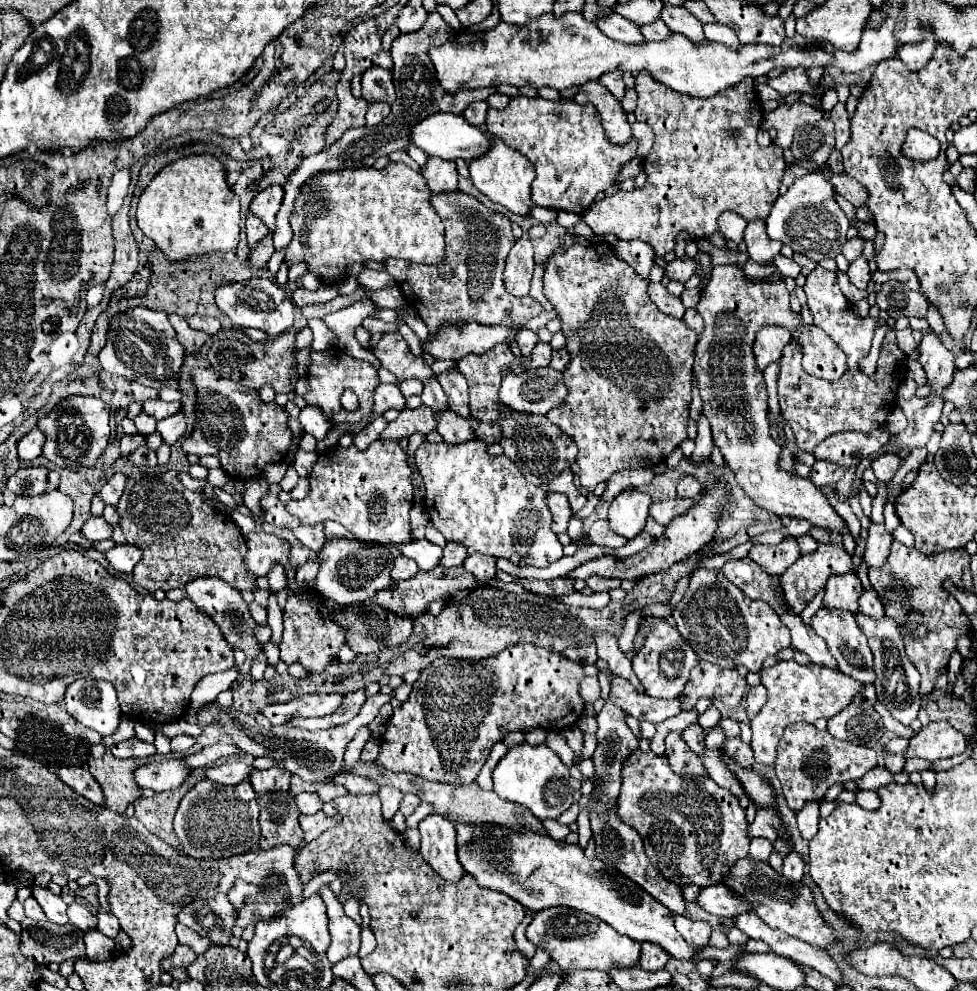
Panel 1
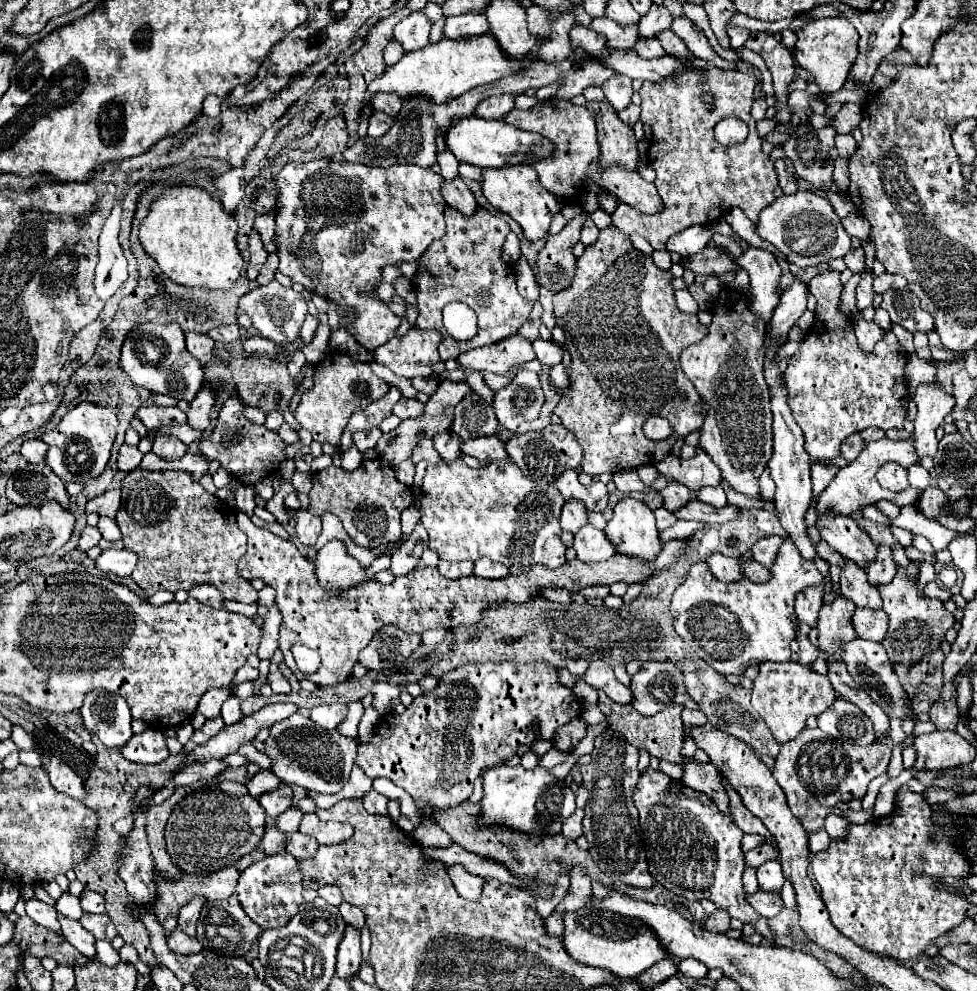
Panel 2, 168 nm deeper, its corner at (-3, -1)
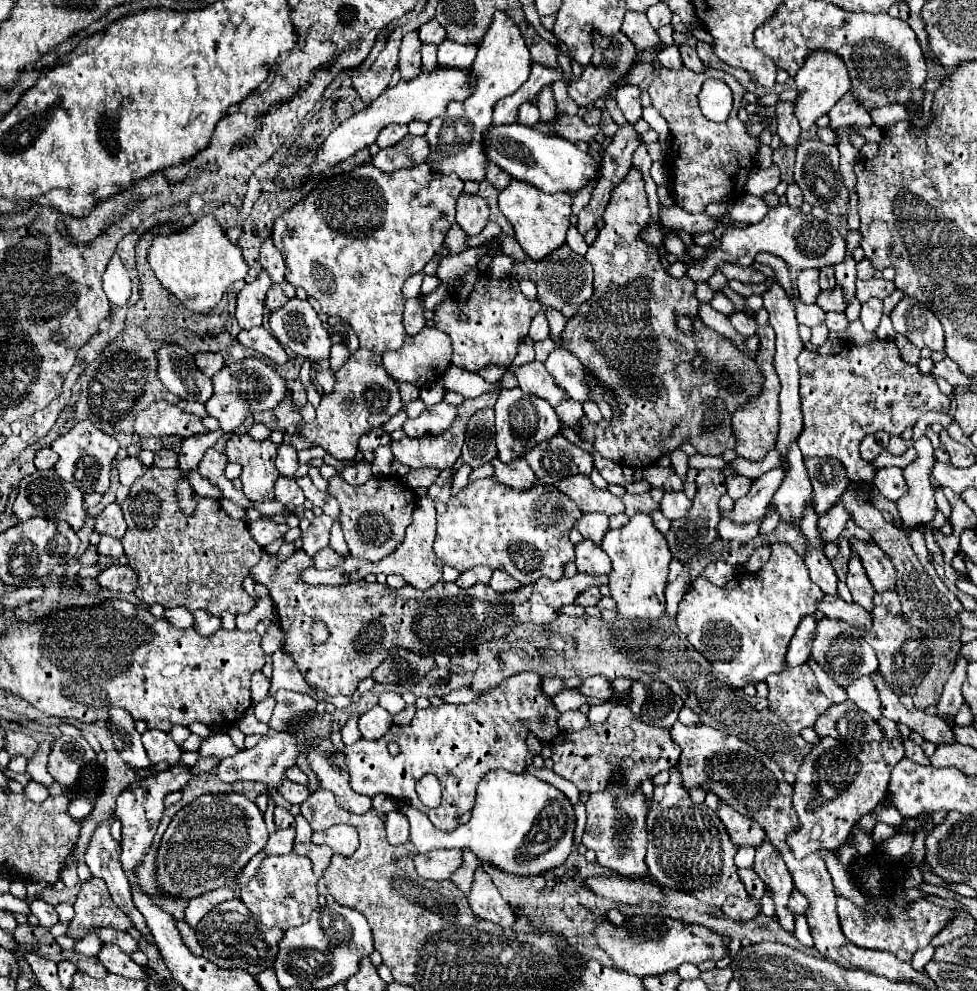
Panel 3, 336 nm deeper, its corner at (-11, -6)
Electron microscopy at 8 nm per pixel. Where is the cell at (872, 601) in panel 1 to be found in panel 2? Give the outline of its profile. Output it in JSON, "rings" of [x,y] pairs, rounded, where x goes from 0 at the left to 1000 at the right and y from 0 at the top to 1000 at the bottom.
{"rings":[[[867,567],[861,577],[861,599],[871,603],[879,614],[902,614],[902,601],[896,591],[887,587],[887,579],[875,567]]]}

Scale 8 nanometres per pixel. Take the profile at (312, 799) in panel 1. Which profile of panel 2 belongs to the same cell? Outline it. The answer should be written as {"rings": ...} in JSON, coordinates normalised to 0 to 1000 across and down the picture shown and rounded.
{"rings":[[[298,813],[294,819],[290,819],[290,821],[284,825],[284,836],[286,836],[288,840],[292,840],[292,842],[300,842],[300,840],[304,840],[306,829],[310,827],[310,823],[312,823],[310,817],[306,817],[304,813]]]}

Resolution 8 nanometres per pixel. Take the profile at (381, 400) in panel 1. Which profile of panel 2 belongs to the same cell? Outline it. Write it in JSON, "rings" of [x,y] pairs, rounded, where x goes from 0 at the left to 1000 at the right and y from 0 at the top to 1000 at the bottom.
{"rings":[[[410,402],[410,404],[404,408],[402,416],[404,416],[410,424],[415,424],[415,422],[425,422],[425,420],[433,418],[433,408],[431,408],[427,402]]]}

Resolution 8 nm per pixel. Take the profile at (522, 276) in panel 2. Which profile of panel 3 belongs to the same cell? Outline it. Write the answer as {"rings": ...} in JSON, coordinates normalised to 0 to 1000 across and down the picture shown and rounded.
{"rings":[[[564,312],[564,316],[560,316],[560,320],[562,320],[562,330],[564,330],[564,340],[572,340],[580,322],[568,312]]]}

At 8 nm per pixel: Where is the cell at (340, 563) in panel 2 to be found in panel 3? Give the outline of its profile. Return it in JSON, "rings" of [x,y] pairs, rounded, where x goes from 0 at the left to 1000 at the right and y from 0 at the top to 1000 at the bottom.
{"rings":[[[339,552],[329,554],[320,560],[322,574],[339,574],[339,570],[347,570],[347,566],[351,566],[351,562],[347,562],[347,558],[343,558]]]}

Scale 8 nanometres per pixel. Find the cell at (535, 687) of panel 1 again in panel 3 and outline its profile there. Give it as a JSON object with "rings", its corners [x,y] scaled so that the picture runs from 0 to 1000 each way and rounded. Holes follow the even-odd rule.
{"rings":[[[550,679],[527,681],[519,687],[515,687],[515,691],[507,693],[507,697],[494,697],[490,701],[490,705],[486,705],[484,709],[478,709],[478,711],[453,709],[449,713],[427,715],[427,719],[419,732],[402,732],[400,738],[394,744],[390,744],[388,748],[369,746],[369,748],[361,750],[359,754],[353,754],[351,760],[353,760],[355,778],[359,784],[357,786],[359,796],[363,796],[363,800],[378,802],[378,804],[392,800],[392,802],[402,804],[402,806],[415,806],[423,814],[435,818],[447,837],[451,837],[451,839],[468,837],[470,824],[474,820],[478,820],[482,816],[482,812],[486,812],[488,790],[498,778],[503,778],[503,776],[517,776],[523,780],[535,780],[537,778],[537,764],[539,764],[537,742],[539,742],[539,736],[548,738],[552,748],[559,750],[566,748],[572,741],[572,736],[570,736],[572,719],[568,717],[566,707],[554,699],[554,687],[556,685]],[[400,748],[406,748],[410,752],[410,760],[406,764],[400,764],[396,758],[396,752]],[[437,780],[443,780],[451,790],[453,806],[451,806],[451,812],[447,816],[435,814],[425,800],[425,790]]]}

